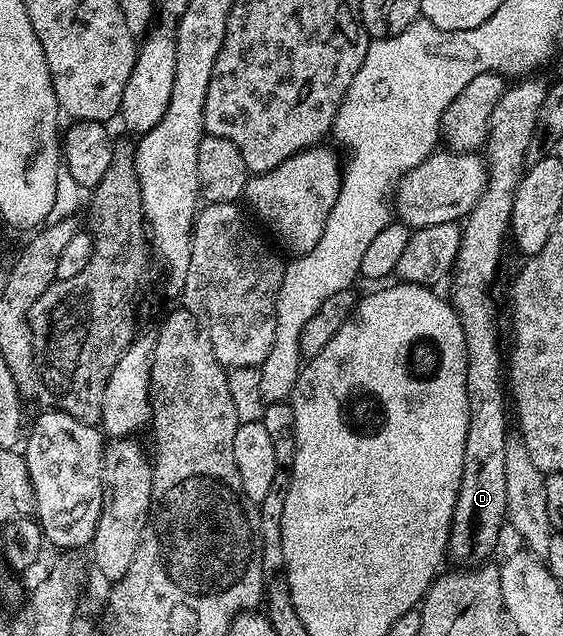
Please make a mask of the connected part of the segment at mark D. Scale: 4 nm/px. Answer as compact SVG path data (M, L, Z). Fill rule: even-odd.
M529 76L526 77L524 80L517 80L512 83L504 92L503 96L499 96L499 104L495 104L495 112L491 112L491 124L489 125L489 139L485 141L485 145L483 147L483 161L489 171L489 179L485 181L485 191L483 192L483 196L479 196L479 200L475 203L475 205L471 208L471 212L469 214L466 214L464 219L463 219L463 225L461 226L461 243L459 244L459 252L455 256L455 262L453 264L453 269L451 271L451 281L448 283L449 290L451 293L453 293L453 298L451 297L451 305L454 310L457 311L457 318L461 321L461 327L463 328L463 336L465 337L465 347L467 348L467 356L469 359L467 360L467 408L469 409L469 419L467 420L467 440L463 444L463 480L459 484L459 496L455 500L455 512L453 513L453 519L451 520L451 528L449 529L449 549L447 551L448 557L450 559L454 558L456 565L461 568L469 568L472 567L474 564L481 564L484 563L486 560L492 559L489 558L493 554L493 549L496 548L497 546L497 541L500 540L501 538L501 525L504 527L506 525L507 519L506 519L506 514L508 512L507 510L507 491L506 491L506 453L507 453L507 442L509 442L511 438L511 433L509 433L509 426L507 423L505 423L505 402L507 406L507 394L505 391L505 394L503 391L501 391L501 382L503 386L503 356L501 360L501 346L499 343L497 343L497 302L495 299L493 299L493 281L496 280L497 278L497 269L500 268L501 266L501 253L504 252L505 250L505 242L507 246L507 239L510 237L511 234L511 219L513 216L513 205L515 204L515 192L517 191L517 186L521 182L521 177L525 175L526 169L527 169L527 155L529 153L529 145L532 144L532 142L535 141L535 135L533 133L538 133L539 127L537 124L537 117L539 116L539 112L543 108L543 100L545 99L547 93L547 86L546 83L541 83L539 79L537 79L537 76Z

